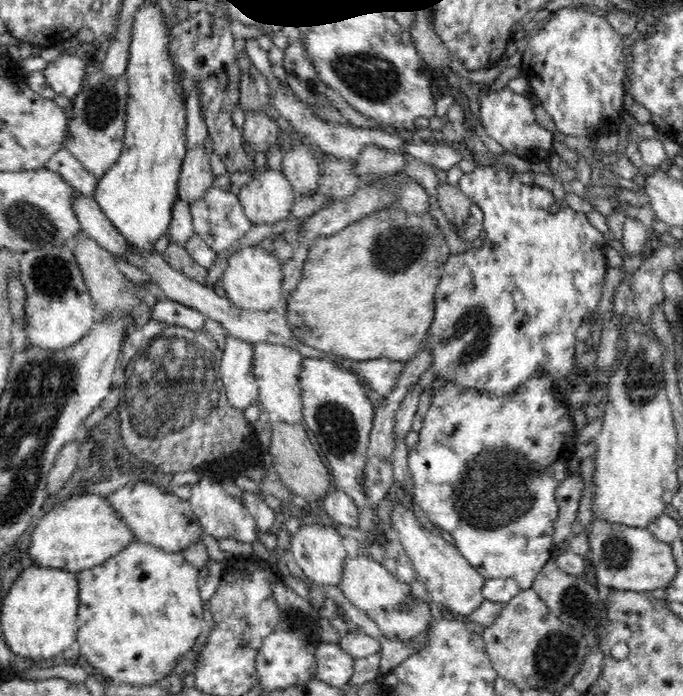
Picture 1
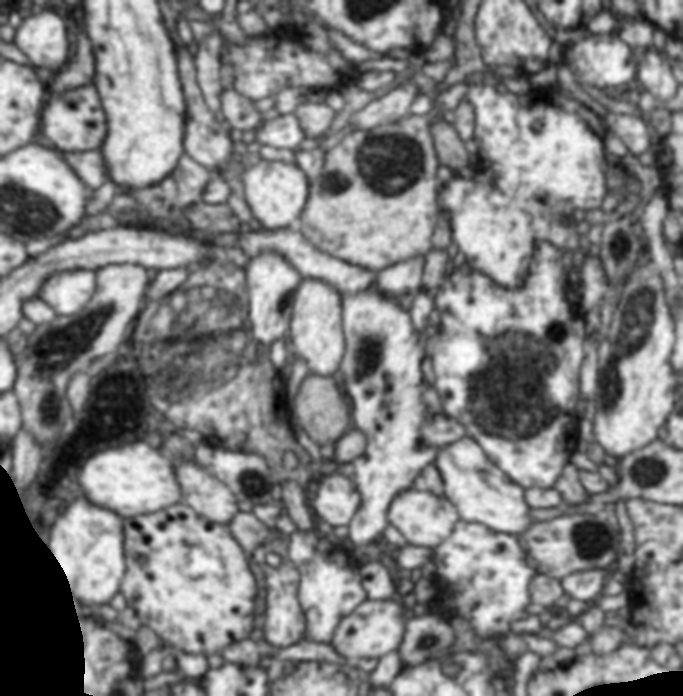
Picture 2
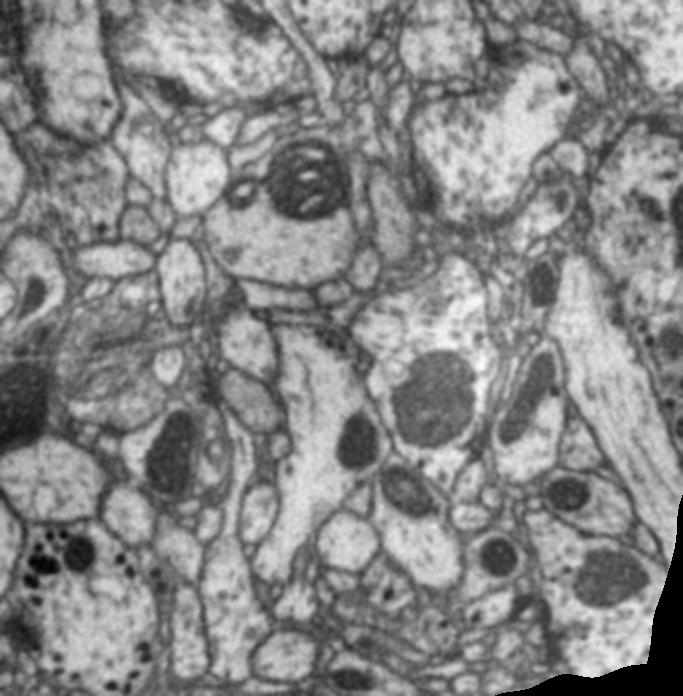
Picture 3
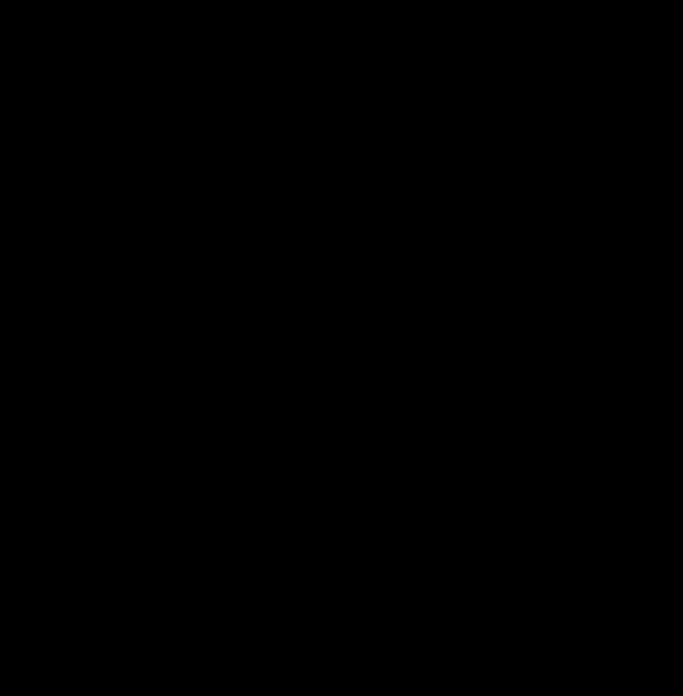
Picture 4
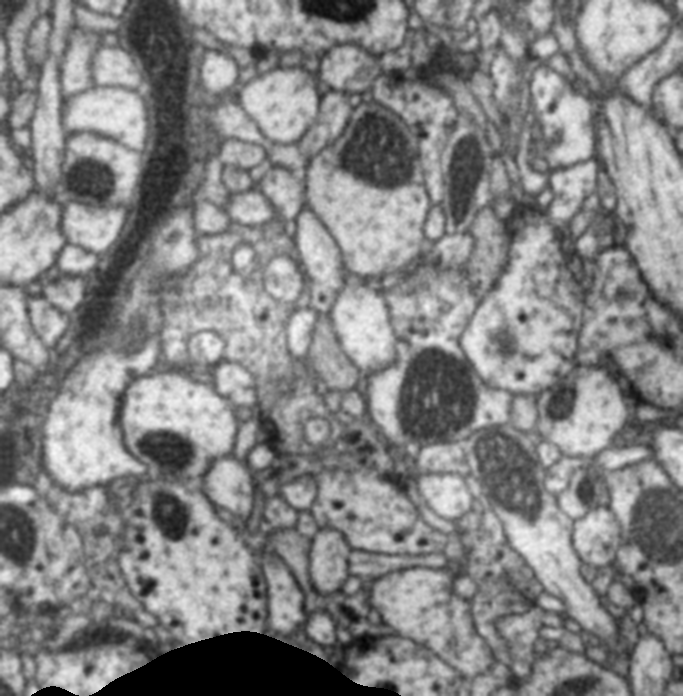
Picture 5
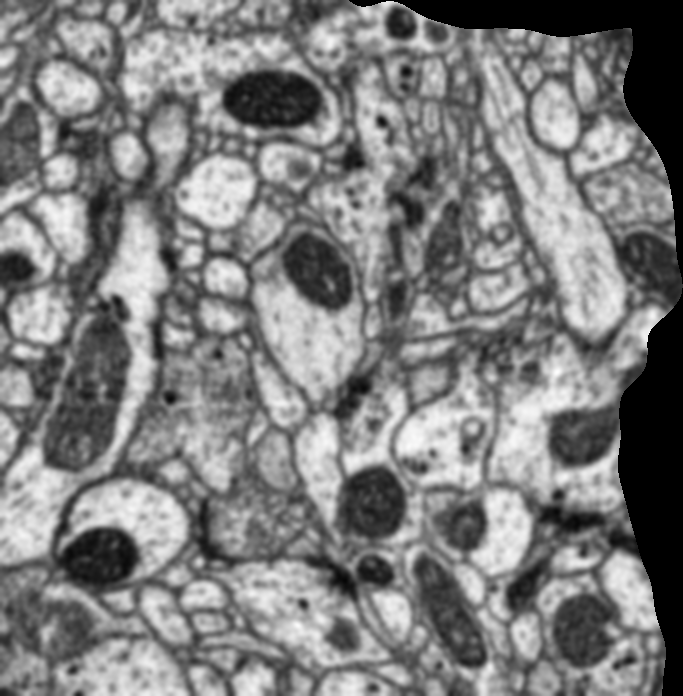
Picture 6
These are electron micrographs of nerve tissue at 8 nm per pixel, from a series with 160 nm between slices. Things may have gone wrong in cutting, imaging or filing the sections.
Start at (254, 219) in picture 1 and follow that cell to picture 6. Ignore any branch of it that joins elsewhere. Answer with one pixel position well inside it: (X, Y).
(288, 166)

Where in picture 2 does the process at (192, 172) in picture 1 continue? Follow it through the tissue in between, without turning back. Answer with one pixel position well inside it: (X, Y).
(209, 143)

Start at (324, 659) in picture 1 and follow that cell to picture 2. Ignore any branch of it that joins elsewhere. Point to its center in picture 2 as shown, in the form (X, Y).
(376, 581)

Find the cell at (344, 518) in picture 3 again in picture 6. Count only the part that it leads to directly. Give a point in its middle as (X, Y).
(394, 609)

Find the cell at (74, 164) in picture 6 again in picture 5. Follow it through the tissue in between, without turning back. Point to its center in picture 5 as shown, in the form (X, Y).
(111, 67)

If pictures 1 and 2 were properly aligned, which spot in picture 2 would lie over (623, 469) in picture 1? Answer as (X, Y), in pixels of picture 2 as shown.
(624, 373)

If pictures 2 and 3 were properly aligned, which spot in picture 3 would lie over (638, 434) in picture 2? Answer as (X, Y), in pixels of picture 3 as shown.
(539, 446)

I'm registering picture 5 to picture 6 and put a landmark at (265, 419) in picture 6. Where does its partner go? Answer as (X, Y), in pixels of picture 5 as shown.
(326, 304)

